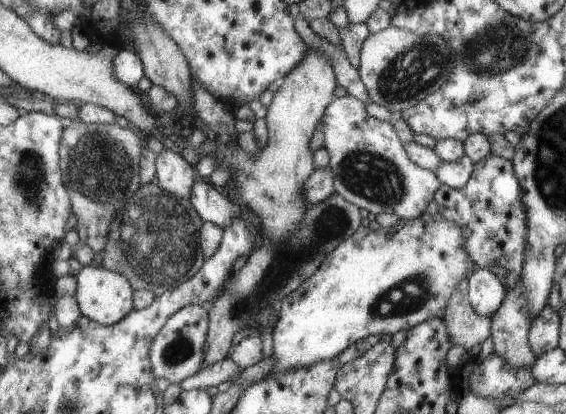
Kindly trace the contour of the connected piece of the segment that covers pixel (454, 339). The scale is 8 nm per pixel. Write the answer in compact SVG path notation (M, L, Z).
M462 280L456 290L451 294L451 298L448 301L447 313L442 318L448 330L451 346L464 347L466 350L476 343L482 343L488 336L491 336L489 331L491 317L480 316L472 310L470 302L468 302L468 289L468 283L466 280Z

